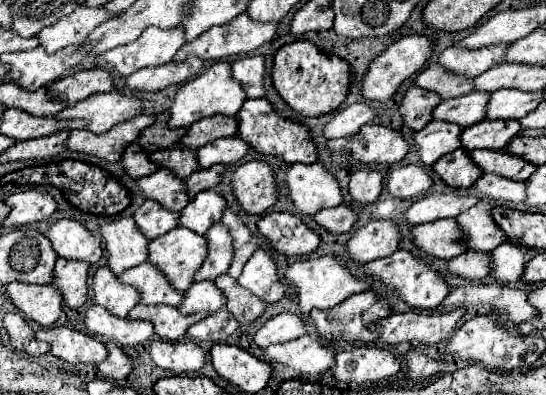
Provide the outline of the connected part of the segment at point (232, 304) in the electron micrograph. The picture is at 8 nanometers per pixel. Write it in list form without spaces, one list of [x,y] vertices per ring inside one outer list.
[[[222,274],[214,282],[226,294],[226,298],[228,298],[226,308],[234,314],[234,318],[240,324],[252,322],[252,320],[256,320],[256,318],[260,318],[264,314],[268,302],[260,300],[250,290],[246,290],[244,286],[240,286],[230,274]]]

